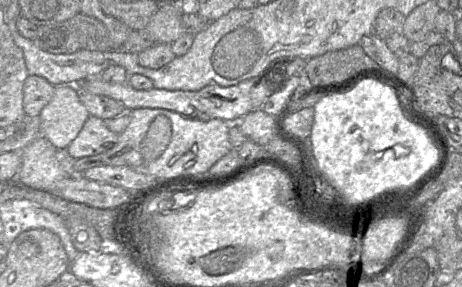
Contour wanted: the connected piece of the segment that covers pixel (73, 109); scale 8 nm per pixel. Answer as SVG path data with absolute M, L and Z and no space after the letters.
M77 85L57 86L53 98L39 115L39 135L57 149L66 149L89 116L79 99Z

